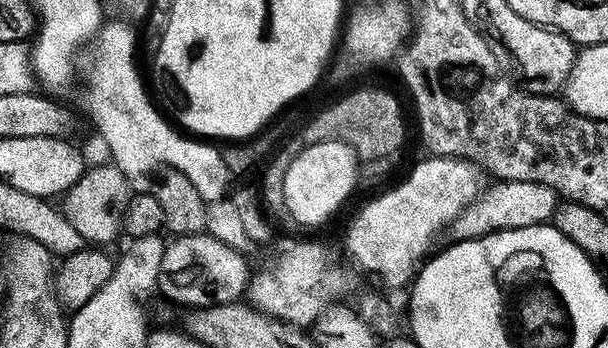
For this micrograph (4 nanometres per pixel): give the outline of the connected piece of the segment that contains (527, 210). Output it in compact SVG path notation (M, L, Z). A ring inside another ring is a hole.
M518 180L499 182L493 184L493 186L489 192L488 190L483 192L459 214L452 227L452 232L454 231L454 237L457 240L472 240L478 237L485 237L490 233L496 233L498 230L516 230L522 227L545 224L555 216L560 203L560 197L556 190L546 187L545 184Z

